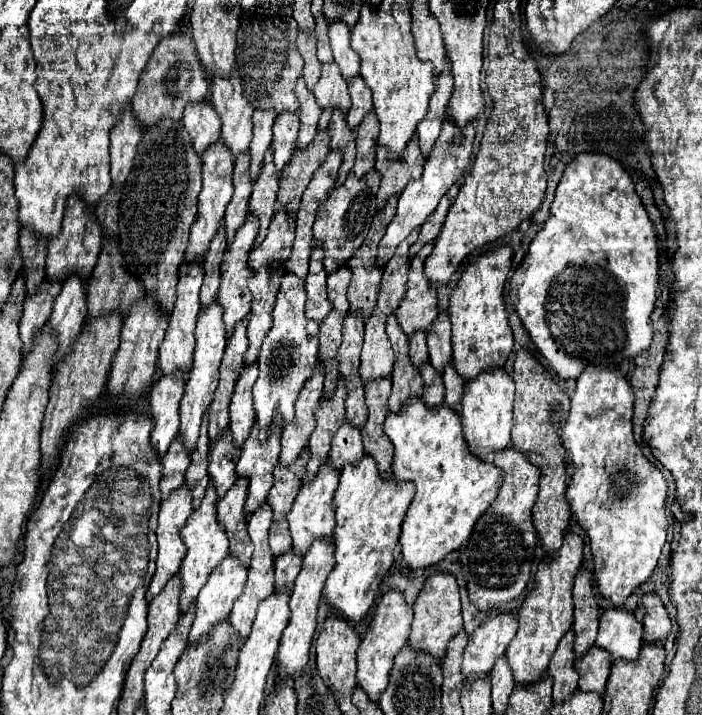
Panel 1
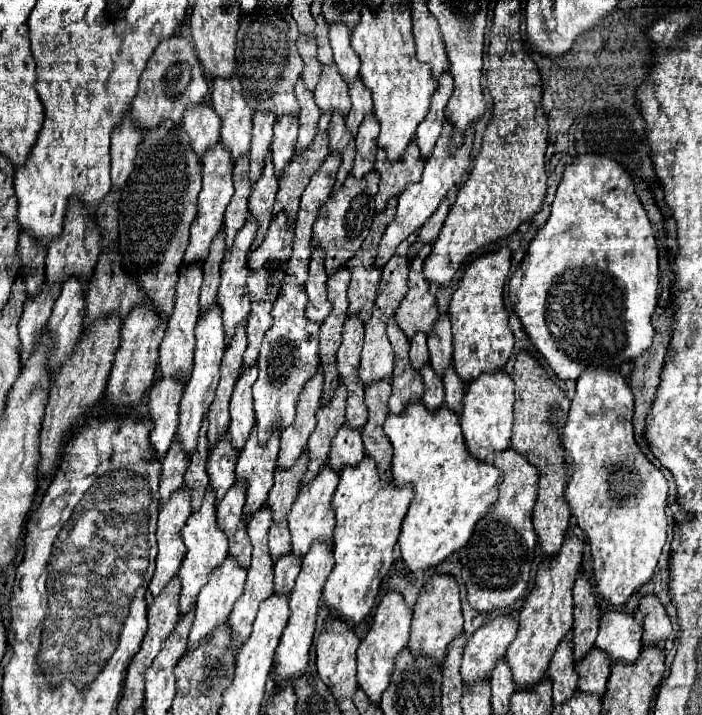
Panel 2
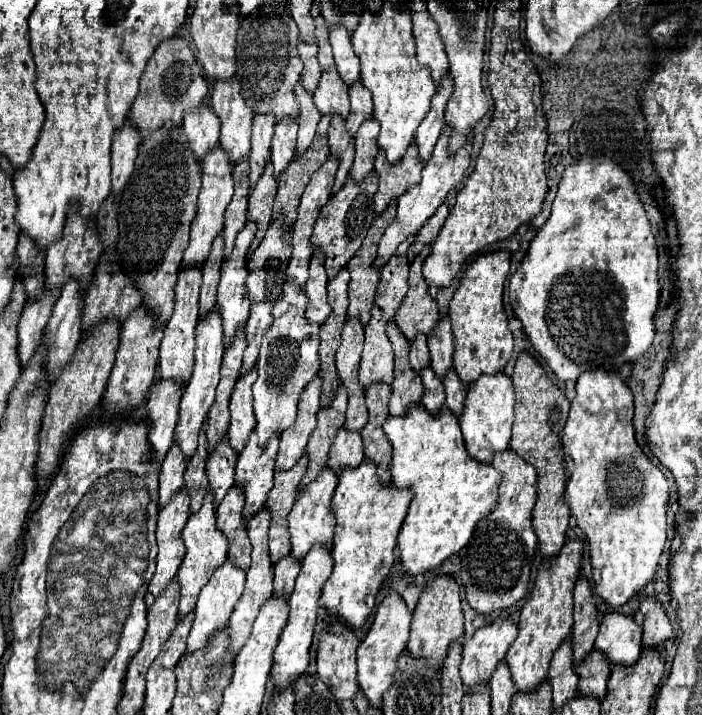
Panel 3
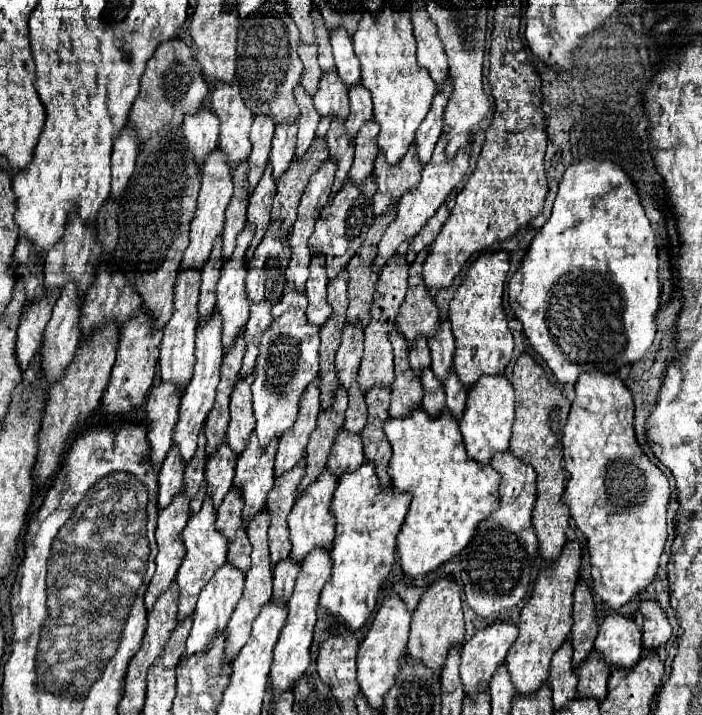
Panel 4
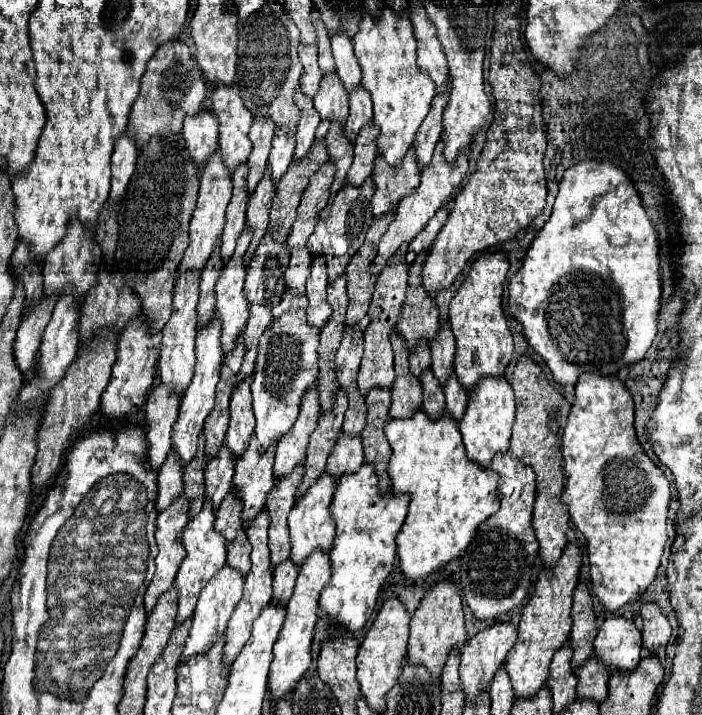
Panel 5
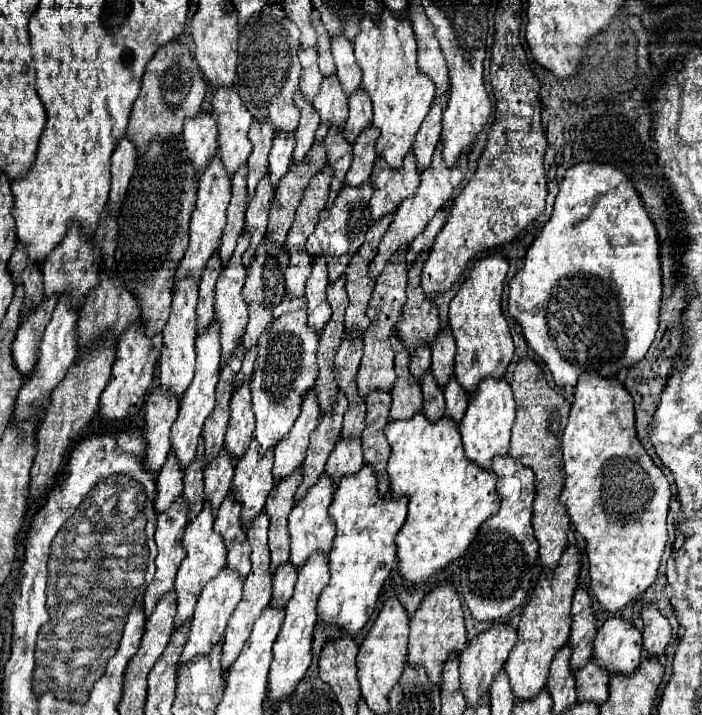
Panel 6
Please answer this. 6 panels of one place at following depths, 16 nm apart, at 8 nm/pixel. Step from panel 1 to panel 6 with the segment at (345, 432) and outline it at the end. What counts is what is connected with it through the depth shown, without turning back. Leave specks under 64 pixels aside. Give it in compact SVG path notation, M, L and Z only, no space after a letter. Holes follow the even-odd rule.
M340 438L336 448L332 450L332 456L326 462L326 476L336 486L342 476L352 476L360 472L362 466L364 466L364 460L362 460L360 440L354 440L354 438L342 440Z

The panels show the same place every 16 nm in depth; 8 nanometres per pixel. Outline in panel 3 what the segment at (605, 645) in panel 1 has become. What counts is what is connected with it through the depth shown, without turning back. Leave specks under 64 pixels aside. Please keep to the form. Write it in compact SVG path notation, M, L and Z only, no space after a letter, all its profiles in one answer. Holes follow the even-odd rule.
M610 612L604 616L602 624L600 624L600 632L598 638L594 642L594 648L598 652L604 654L604 658L612 664L612 666L634 666L642 654L642 632L640 626L636 624L636 620L632 616L624 616L618 612Z

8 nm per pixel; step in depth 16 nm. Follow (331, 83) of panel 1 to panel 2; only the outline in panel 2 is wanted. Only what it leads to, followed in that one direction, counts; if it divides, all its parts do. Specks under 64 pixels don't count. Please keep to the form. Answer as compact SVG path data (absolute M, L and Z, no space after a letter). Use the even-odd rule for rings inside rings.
M334 64L322 70L320 82L314 90L314 100L316 100L316 106L320 108L320 112L330 112L330 114L340 112L342 116L346 116L350 112L348 86L340 78L338 68Z

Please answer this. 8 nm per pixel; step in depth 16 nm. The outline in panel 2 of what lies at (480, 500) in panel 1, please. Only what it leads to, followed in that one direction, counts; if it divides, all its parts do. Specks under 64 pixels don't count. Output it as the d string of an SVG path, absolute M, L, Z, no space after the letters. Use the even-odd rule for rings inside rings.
M422 402L410 404L404 414L386 418L384 432L394 446L390 468L394 484L414 486L414 498L398 536L402 562L412 574L426 572L470 540L476 522L496 504L502 476L492 464L474 460L468 454L460 420L446 406L430 412Z

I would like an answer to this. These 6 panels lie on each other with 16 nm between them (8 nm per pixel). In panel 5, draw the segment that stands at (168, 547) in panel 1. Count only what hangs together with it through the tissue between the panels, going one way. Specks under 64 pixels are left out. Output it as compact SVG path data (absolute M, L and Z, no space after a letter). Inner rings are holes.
M178 496L170 508L158 514L158 528L156 528L156 544L158 544L158 556L156 556L156 574L154 580L148 584L144 594L144 608L146 614L152 612L158 598L168 592L174 584L176 572L186 556L182 546L182 532L188 524L188 500L184 496Z

